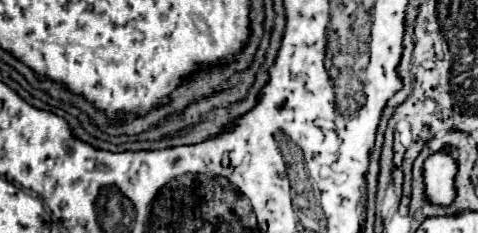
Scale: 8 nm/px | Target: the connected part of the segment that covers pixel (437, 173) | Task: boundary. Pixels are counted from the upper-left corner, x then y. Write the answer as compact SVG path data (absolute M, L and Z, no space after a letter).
M442 150L432 154L424 162L426 178L426 198L434 204L448 206L454 200L454 176L456 176L456 158Z

